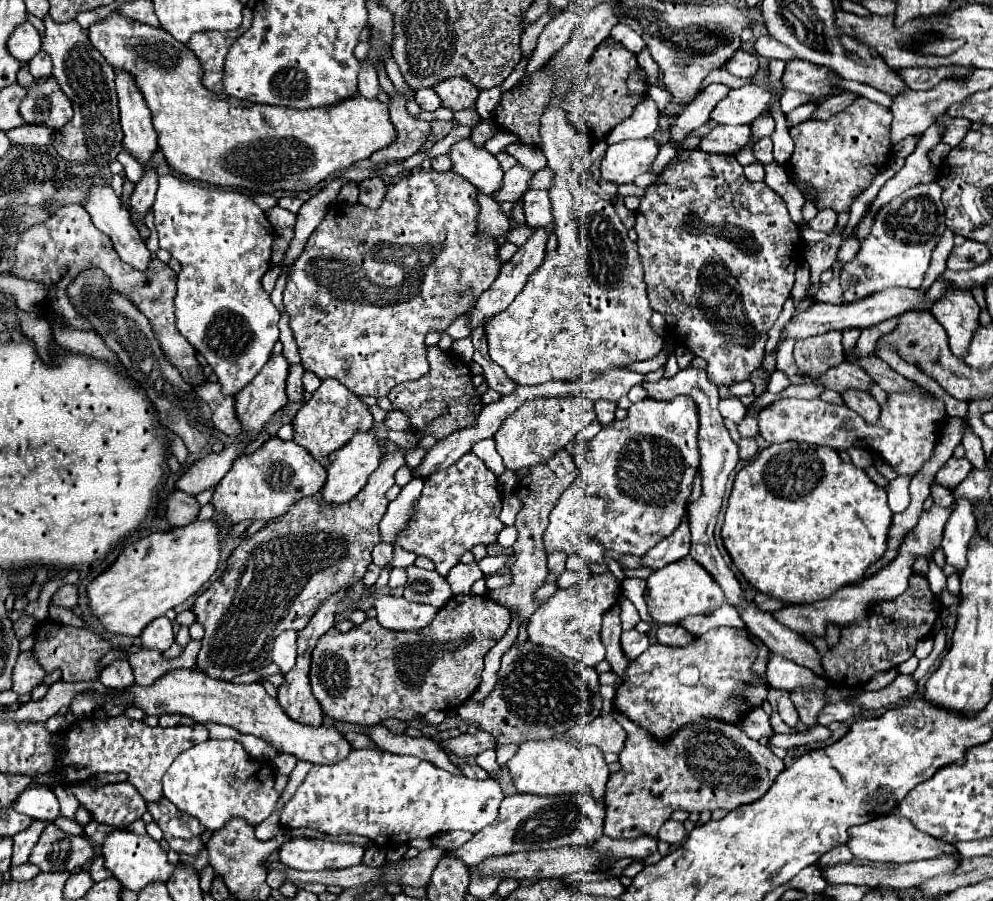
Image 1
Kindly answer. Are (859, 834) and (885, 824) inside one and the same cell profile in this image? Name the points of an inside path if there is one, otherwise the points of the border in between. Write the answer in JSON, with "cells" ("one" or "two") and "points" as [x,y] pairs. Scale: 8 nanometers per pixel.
{"cells":"one","points":[[882,824]]}

